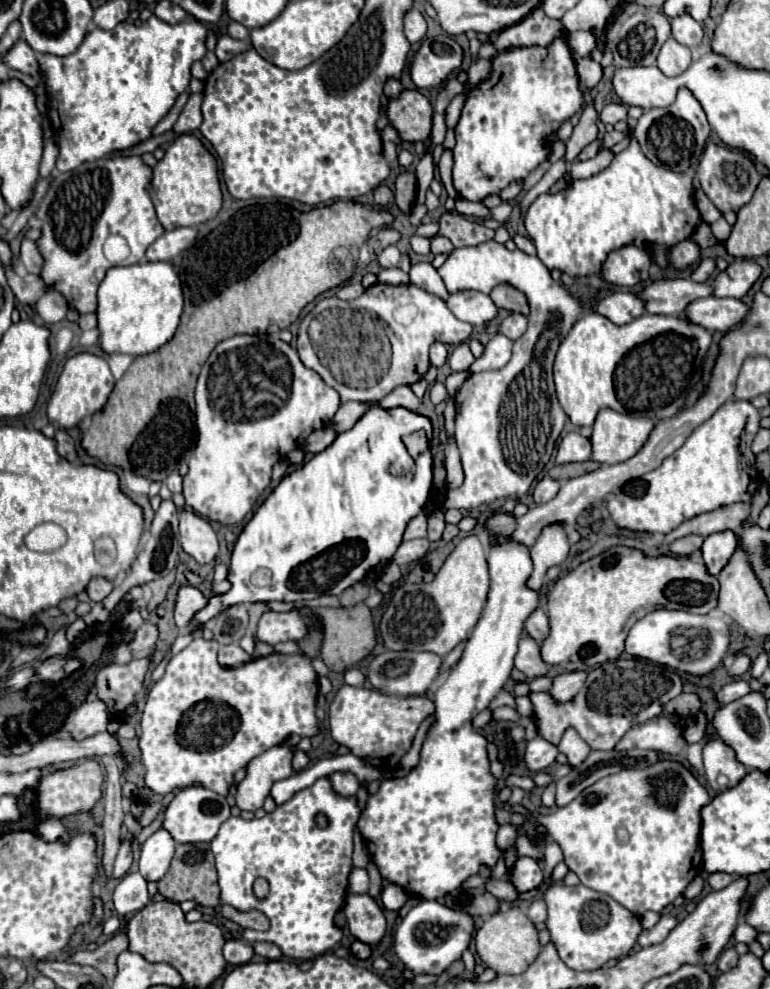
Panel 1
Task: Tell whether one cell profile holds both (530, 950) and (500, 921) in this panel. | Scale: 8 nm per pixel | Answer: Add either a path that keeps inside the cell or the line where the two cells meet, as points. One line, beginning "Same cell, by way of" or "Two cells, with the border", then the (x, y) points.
Same cell, by way of (514, 934)

